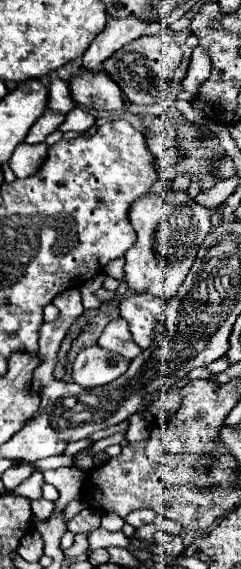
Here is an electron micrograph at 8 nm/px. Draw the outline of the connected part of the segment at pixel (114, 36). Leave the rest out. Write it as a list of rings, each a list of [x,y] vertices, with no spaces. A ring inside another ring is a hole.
[[[112,16],[106,22],[106,28],[94,38],[86,54],[82,56],[82,66],[92,70],[104,70],[102,62],[112,56],[118,48],[132,42],[134,38],[144,36],[148,30],[148,20],[140,20],[136,16],[126,16],[124,20],[112,20]]]

